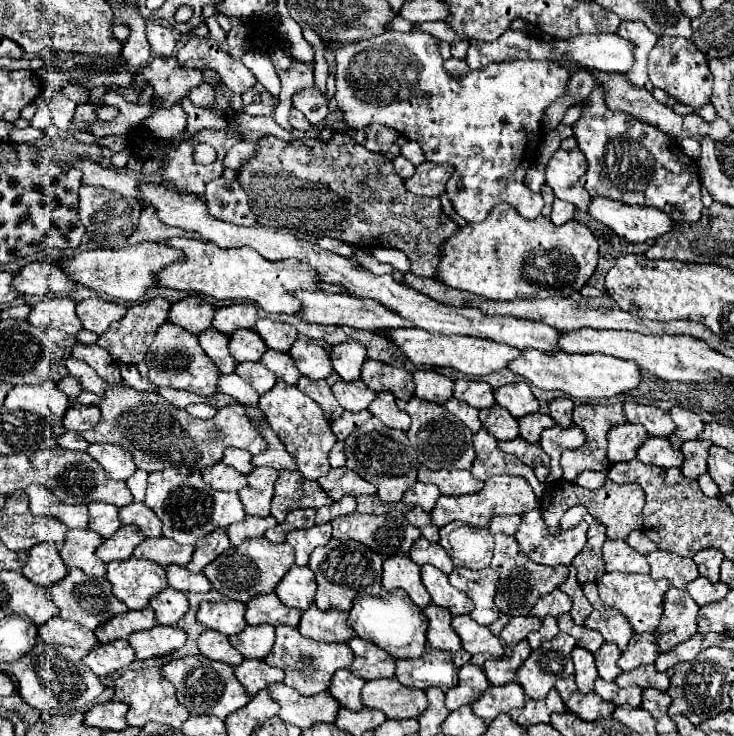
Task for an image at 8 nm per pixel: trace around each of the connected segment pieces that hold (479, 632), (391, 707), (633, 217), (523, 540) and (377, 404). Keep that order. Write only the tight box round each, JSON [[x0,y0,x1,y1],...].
[[452,616,504,656],[362,678,426,720],[588,198,672,242],[516,509,588,566],[368,392,410,432]]

